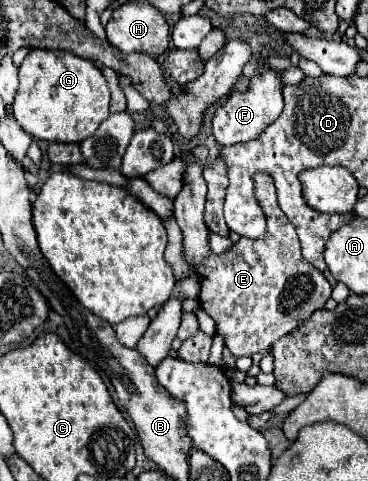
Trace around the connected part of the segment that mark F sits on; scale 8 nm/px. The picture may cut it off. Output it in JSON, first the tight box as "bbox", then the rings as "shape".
{"bbox":[212,46,284,146],"shape":[[[264,46],[258,52],[258,56],[256,56],[260,70],[250,78],[248,90],[244,94],[228,96],[226,102],[218,106],[218,110],[214,114],[214,120],[212,120],[212,132],[214,132],[214,136],[216,136],[216,140],[220,144],[230,146],[230,144],[252,140],[254,136],[258,136],[266,126],[270,126],[282,114],[282,108],[284,108],[284,100],[282,100],[282,90],[284,90],[282,72],[280,70],[272,70],[272,68],[268,68],[264,64],[266,60],[276,58],[276,56],[280,56],[276,50]]]}

